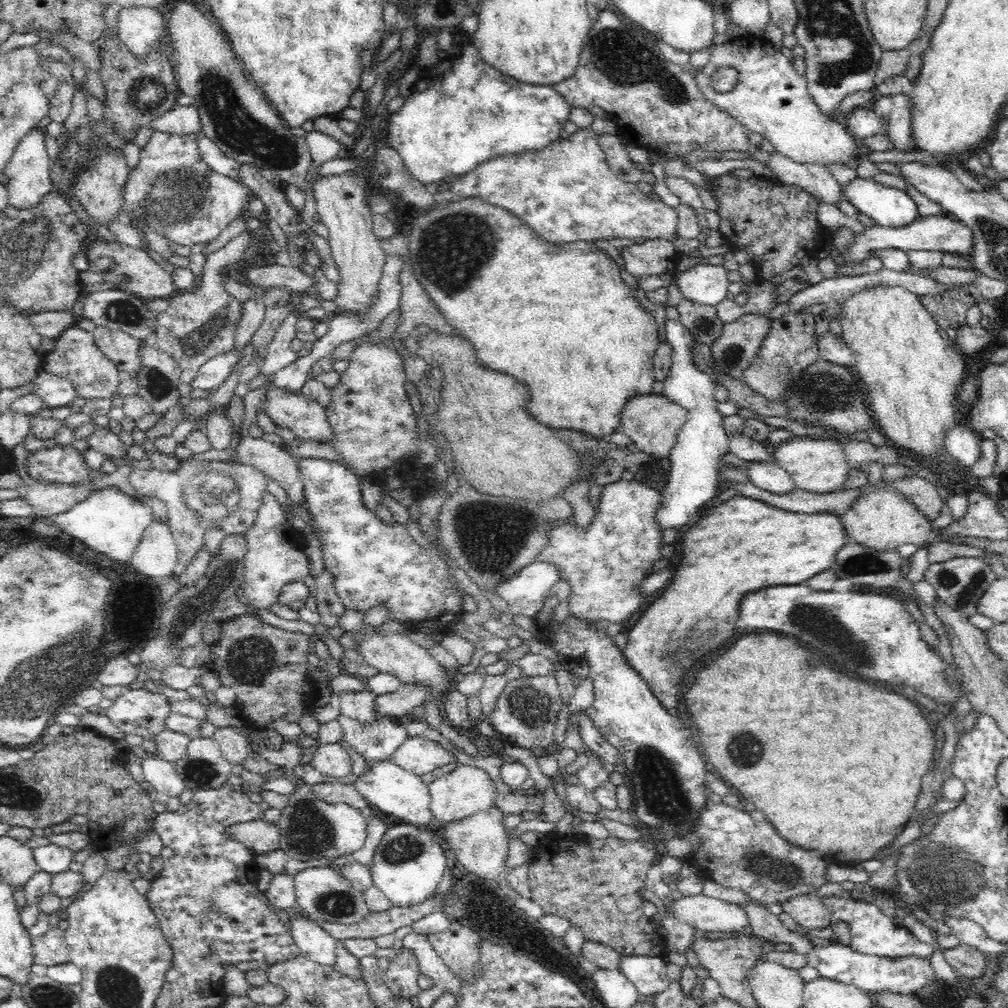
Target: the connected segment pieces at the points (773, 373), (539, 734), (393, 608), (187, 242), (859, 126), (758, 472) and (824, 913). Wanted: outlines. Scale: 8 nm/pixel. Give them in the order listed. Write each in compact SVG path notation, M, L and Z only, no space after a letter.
M788 311L780 319L773 320L756 356L741 376L745 384L764 398L782 400L792 378L800 376L810 364L820 359L818 343L814 335L814 320L816 320L815 315L802 311Z
M522 676L518 680L510 680L496 700L489 723L500 734L505 743L522 749L546 748L553 745L556 716L560 712L563 701L560 697L556 678L550 676Z
M301 458L297 461L306 508L311 514L311 524L319 529L316 532L323 548L323 559L326 569L335 576L334 587L342 599L342 605L346 610L366 611L381 604L385 604L390 611L389 620L398 620L409 632L422 632L430 640L442 633L443 637L451 632L452 624L462 618L462 597L466 594L458 587L456 579L448 571L446 561L440 560L430 545L422 547L418 545L406 526L397 523L387 524L371 510L363 505L361 482L358 474L342 463L328 461L320 458Z
M152 132L146 146L140 150L140 160L136 168L128 174L128 182L124 186L124 196L122 196L122 221L148 225L152 231L170 242L197 249L214 240L240 216L244 206L247 206L252 197L251 191L243 183L212 171L201 156L200 140L200 135Z
M860 107L852 110L844 118L848 133L856 140L864 140L878 134L885 134L886 121L884 117L879 117L872 107Z
M774 461L746 463L749 480L762 490L774 494L788 494L796 489L795 482L786 470Z
M817 892L794 896L792 900L788 900L782 906L783 911L803 927L815 929L832 926L830 911L823 904L823 900Z

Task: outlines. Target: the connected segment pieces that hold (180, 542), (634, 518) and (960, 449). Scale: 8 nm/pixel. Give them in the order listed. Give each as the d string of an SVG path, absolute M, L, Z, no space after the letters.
M191 458L172 472L136 468L129 474L129 482L137 496L156 496L167 505L169 527L177 544L174 575L181 575L197 550L205 549L204 534L208 529L218 527L226 535L244 535L254 524L262 496L267 492L265 474L252 464Z
M620 479L603 486L600 500L594 509L594 519L586 528L568 521L552 527L549 530L549 541L537 554L537 560L555 564L559 579L566 580L571 586L567 598L571 618L586 622L623 624L648 600L640 594L640 584L649 577L650 568L662 559L662 529L656 523L656 510L660 506L662 493L638 480Z
M957 425L952 430L948 430L944 438L946 453L964 466L972 466L980 458L980 446L983 438L974 429Z

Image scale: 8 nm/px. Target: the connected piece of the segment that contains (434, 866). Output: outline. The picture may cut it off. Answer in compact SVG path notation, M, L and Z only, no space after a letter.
M401 821L387 828L374 852L369 871L372 882L393 903L393 907L416 906L434 895L442 875L448 870L442 844L436 839L436 834Z

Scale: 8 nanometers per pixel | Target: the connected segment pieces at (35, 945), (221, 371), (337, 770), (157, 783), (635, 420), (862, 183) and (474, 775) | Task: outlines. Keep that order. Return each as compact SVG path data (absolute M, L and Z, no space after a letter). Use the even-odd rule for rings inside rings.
M50 926L48 931L31 940L33 964L58 966L70 963L69 952L65 941L65 930Z
M230 350L227 353L215 356L205 362L197 372L197 375L189 382L193 388L200 388L200 390L210 390L211 388L215 391L221 384L228 378L232 368L238 364L240 360L241 352L236 352L235 350Z
M333 742L318 746L309 763L322 775L344 778L352 775L352 758L342 744Z
M147 753L142 759L142 769L146 782L163 798L178 797L187 788L184 780L178 775L175 764L163 760L160 756Z
M663 394L634 395L628 399L622 410L619 428L622 428L631 439L631 445L641 451L654 455L658 459L666 459L671 453L678 433L687 420L687 411L672 402Z
M860 178L841 187L841 195L860 213L884 227L908 226L921 216L907 192L884 186L873 178Z
M459 764L456 770L436 778L428 785L431 796L430 811L443 825L456 822L494 806L494 798L499 789L500 786L490 779L486 770L468 764Z

